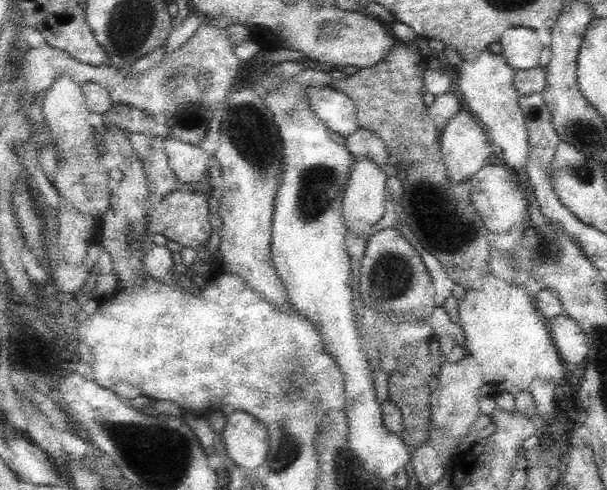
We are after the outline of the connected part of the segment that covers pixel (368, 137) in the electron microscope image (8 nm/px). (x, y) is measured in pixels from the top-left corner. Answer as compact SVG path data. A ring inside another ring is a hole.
M355 129L353 135L347 137L347 149L355 161L367 159L367 161L373 161L375 165L379 165L381 169L385 169L385 165L389 161L385 141L369 129Z

